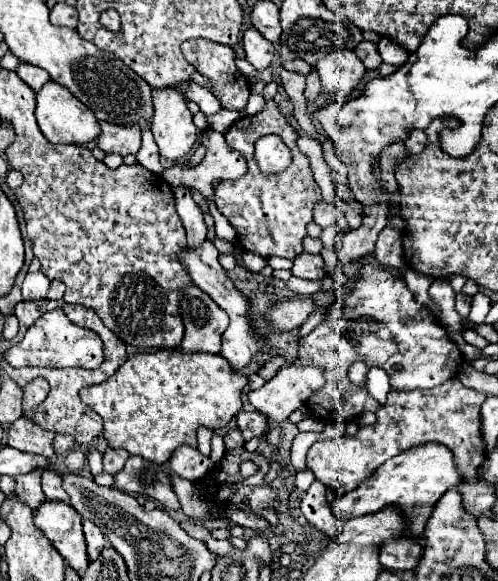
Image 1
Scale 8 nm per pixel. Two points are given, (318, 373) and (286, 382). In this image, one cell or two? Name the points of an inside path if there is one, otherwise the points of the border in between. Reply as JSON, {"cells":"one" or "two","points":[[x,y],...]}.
{"cells":"one","points":[[302,376]]}

